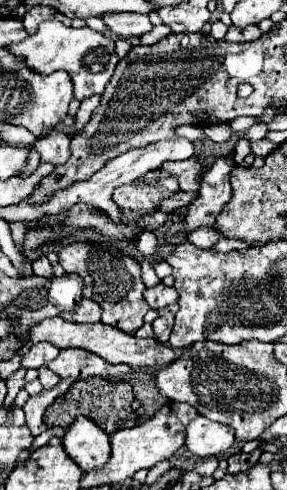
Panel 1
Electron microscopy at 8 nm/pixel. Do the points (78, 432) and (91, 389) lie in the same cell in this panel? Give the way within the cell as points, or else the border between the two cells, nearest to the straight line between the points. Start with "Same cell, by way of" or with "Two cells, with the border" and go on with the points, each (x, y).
Two cells, with the border (66, 430), (77, 420), (77, 417), (85, 416), (94, 421), (105, 433), (110, 434)

